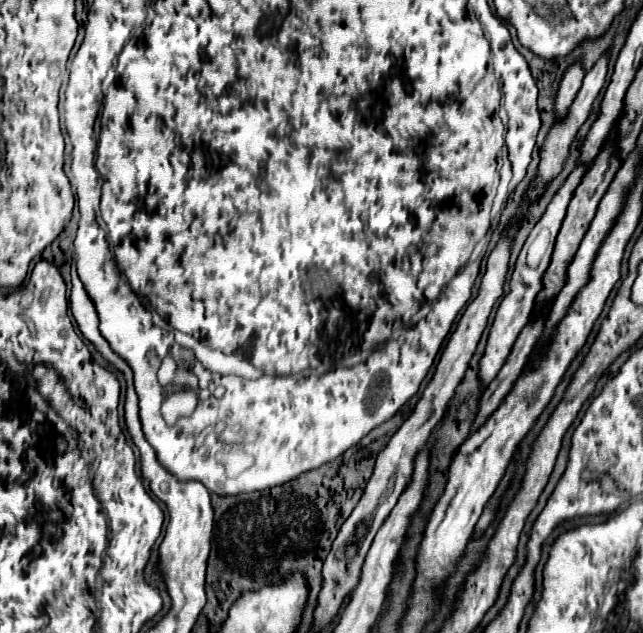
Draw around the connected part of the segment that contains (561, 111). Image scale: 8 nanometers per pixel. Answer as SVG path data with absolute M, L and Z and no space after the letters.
M574 62L574 64L564 72L564 76L562 76L562 80L560 80L560 88L558 88L556 100L554 100L556 120L562 120L562 118L568 114L568 110L570 110L570 106L572 106L572 102L574 102L578 90L580 90L580 86L582 86L584 74L586 74L586 72L584 72L582 62Z

